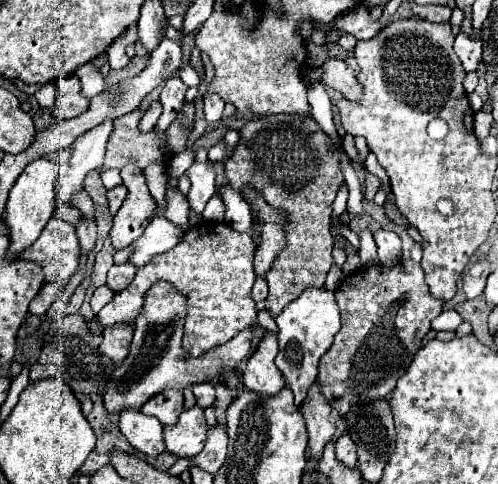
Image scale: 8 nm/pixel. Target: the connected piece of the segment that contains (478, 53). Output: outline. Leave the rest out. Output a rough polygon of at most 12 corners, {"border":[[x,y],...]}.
{"border":[[456,35],[454,51],[466,71],[482,61],[482,41]]}

